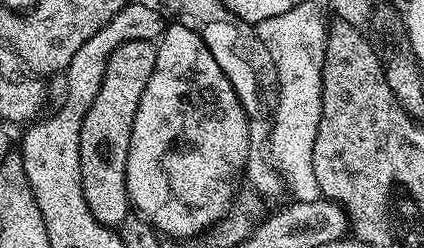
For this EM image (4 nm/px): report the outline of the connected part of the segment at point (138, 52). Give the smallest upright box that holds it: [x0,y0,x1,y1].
[80,39,158,228]

